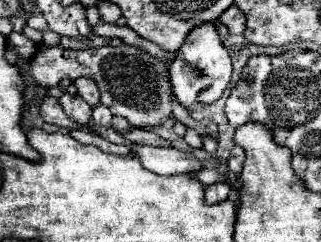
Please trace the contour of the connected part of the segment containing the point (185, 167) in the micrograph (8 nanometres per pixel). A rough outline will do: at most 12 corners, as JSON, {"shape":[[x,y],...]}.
{"shape":[[135,144],[133,154],[155,174],[201,170],[177,148]]}

